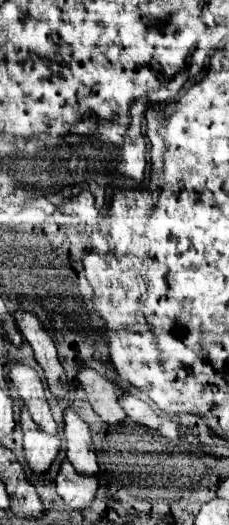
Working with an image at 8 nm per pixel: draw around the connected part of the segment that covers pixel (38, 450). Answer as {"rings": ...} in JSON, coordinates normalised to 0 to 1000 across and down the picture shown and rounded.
{"rings":[[[122,777],[87,785],[87,811],[105,823],[114,880],[157,903],[192,903],[262,857],[262,834],[253,827],[192,823],[122,789]]]}

